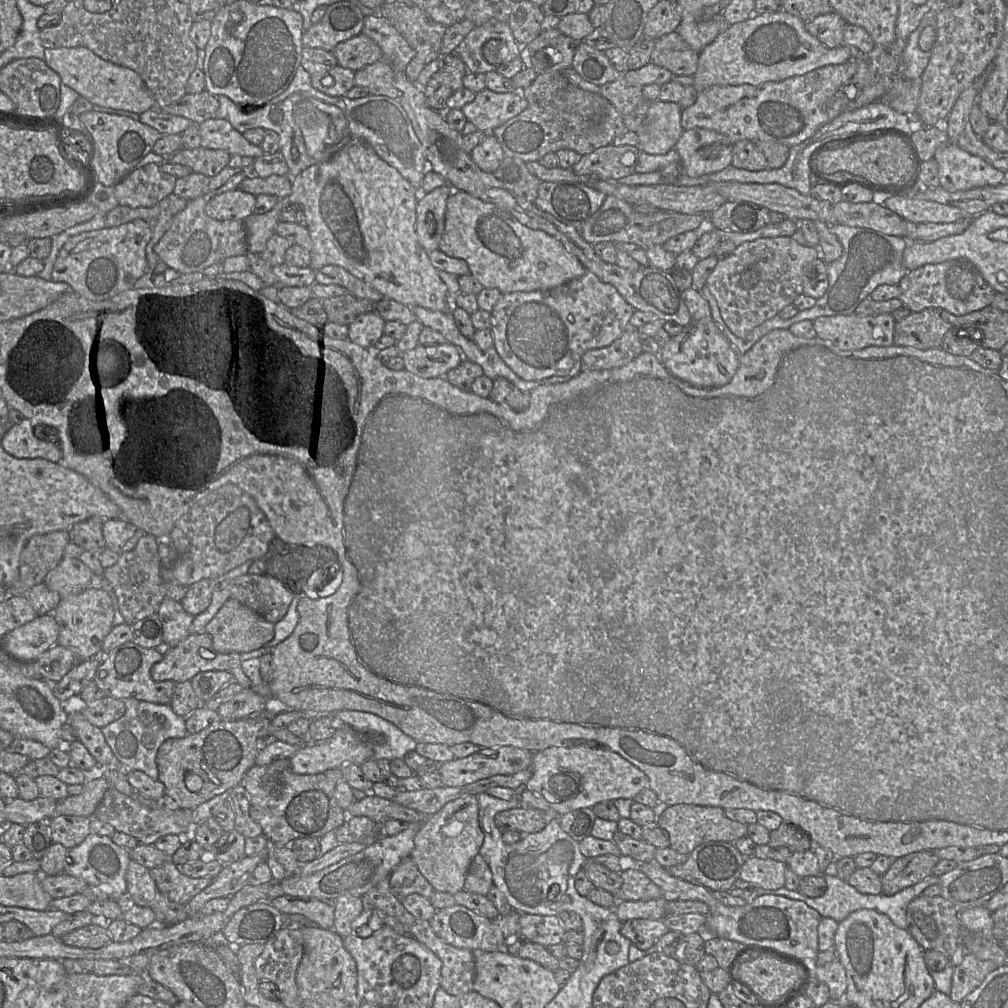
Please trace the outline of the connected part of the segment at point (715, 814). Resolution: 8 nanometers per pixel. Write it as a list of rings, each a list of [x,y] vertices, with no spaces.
[[[677,804],[668,806],[660,814],[657,824],[667,831],[673,850],[689,855],[697,846],[710,841],[726,841],[734,843],[747,835],[747,826],[736,820],[729,819],[724,809],[697,804]]]

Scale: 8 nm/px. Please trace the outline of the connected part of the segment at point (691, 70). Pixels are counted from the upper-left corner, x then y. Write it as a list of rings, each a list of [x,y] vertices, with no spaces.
[[[673,31],[655,40],[651,62],[669,70],[674,76],[693,76],[698,67],[699,54],[677,31]]]

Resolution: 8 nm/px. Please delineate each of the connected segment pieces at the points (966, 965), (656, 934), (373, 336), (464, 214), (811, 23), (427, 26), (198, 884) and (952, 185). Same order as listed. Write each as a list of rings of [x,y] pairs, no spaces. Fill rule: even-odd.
[[[965,953],[962,962],[954,969],[950,998],[954,1002],[961,1003],[996,968],[996,964],[992,961],[980,960],[973,954]]]
[[[631,919],[622,923],[621,934],[640,950],[647,950],[667,932],[663,920]]]
[[[374,311],[359,315],[348,326],[349,340],[365,349],[374,351],[375,344],[384,335],[384,325],[384,319]]]
[[[453,190],[447,199],[445,230],[439,249],[466,261],[470,274],[484,288],[496,288],[502,294],[551,290],[586,272],[578,258],[553,236],[530,229],[494,204],[461,190]]]
[[[836,12],[820,15],[805,22],[806,30],[827,47],[843,44],[843,33],[847,22]]]
[[[383,2],[377,14],[388,21],[403,36],[408,44],[416,52],[415,57],[407,65],[405,72],[411,82],[416,82],[421,71],[430,62],[441,57],[441,43],[444,37],[446,26],[435,22],[424,10],[418,6],[409,7],[401,2]]]
[[[171,860],[150,870],[159,891],[170,901],[186,904],[206,888],[214,878],[191,878],[180,872]]]
[[[951,142],[938,148],[933,159],[938,164],[940,186],[949,192],[997,186],[1007,179],[1003,171]]]

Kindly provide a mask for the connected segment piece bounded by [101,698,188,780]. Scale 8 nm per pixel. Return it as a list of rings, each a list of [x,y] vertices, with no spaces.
[[[126,698],[124,703],[125,714],[101,728],[105,741],[126,771],[140,770],[153,780],[158,780],[156,763],[158,749],[167,739],[188,734],[185,718],[176,715],[168,704],[155,704],[135,698]]]

